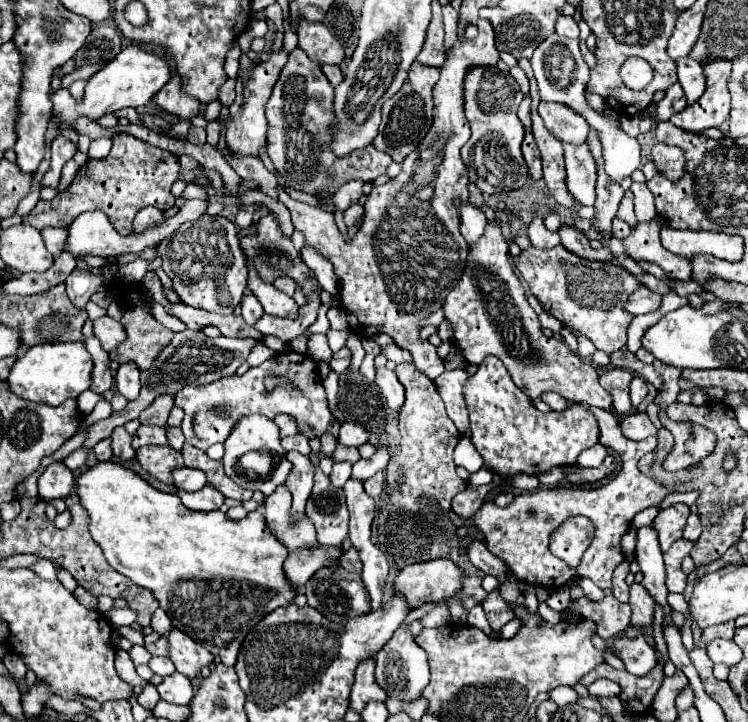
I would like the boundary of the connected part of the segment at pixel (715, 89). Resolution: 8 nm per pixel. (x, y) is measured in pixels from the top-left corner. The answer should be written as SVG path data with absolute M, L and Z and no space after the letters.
M709 59L703 63L703 71L707 77L707 91L693 105L671 117L673 125L691 133L703 133L705 129L721 127L729 117L731 95L727 89L727 79L731 73L731 61Z

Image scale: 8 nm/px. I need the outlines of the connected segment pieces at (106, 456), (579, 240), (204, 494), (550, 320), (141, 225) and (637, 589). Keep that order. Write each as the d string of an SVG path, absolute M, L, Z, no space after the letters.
M105 439L105 441L99 441L95 447L93 447L93 453L97 455L97 461L109 461L111 459L111 441Z
M561 225L557 233L561 237L561 243L569 251L573 251L575 255L585 257L585 259L597 259L597 261L613 261L611 251L607 251L607 249L591 249L589 239L581 229L575 229L571 225Z
M205 485L201 491L195 491L195 493L187 493L187 491L177 491L177 495L181 497L183 505L187 509L193 509L193 511L215 511L223 505L223 495L219 491L215 491L215 487L211 485Z
M543 311L542 313L540 313L538 315L538 319L541 323L542 328L550 329L556 333L560 331L561 327L564 327L564 325L558 319L556 319L546 311Z
M145 207L139 211L139 215L135 217L135 223L133 223L133 233L139 233L139 231L145 231L145 229L153 229L157 225L161 225L165 221L165 213L157 207Z
M641 583L631 585L631 599L629 605L633 609L631 623L639 623L639 627L645 627L655 613L655 599L649 595L649 591Z

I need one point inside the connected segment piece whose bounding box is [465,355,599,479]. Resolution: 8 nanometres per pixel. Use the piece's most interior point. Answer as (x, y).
(513, 436)

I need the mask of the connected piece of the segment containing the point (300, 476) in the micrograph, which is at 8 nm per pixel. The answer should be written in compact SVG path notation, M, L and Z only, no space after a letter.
M287 453L285 455L291 463L291 475L287 477L285 485L289 487L289 491L293 493L293 515L299 517L301 513L305 513L305 503L311 495L311 487L313 487L313 475L315 475L315 465L309 459L309 455L301 455L301 453Z

